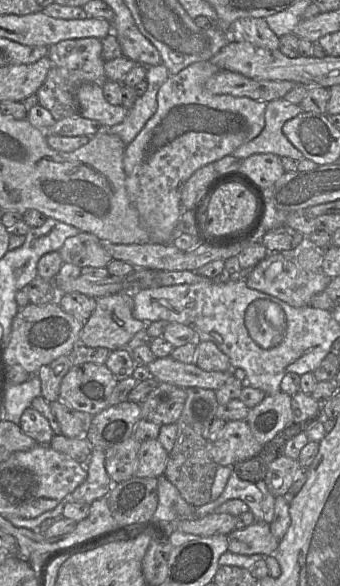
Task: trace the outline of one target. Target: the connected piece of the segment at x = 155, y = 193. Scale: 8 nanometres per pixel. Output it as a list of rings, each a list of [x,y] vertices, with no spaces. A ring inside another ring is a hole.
[[[201,61],[170,75],[157,93],[155,114],[126,146],[123,158],[126,189],[150,243],[171,244],[177,236],[177,224],[182,213],[181,192],[192,174],[205,165],[232,155],[234,150],[256,138],[264,129],[265,102],[247,97],[212,94],[205,88],[206,81],[218,71],[220,68],[210,61]]]

